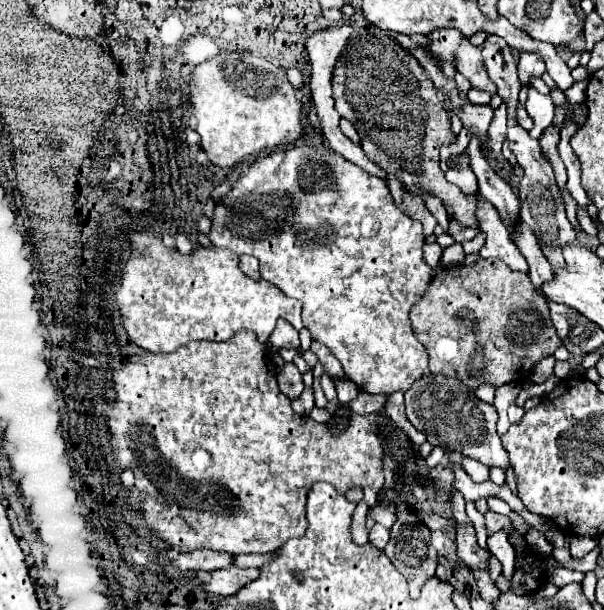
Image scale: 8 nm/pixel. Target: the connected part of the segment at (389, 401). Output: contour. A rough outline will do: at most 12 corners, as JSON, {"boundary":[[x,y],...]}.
{"boundary":[[392,392],[386,398],[384,414],[416,446],[426,441],[404,414],[404,394]]}

